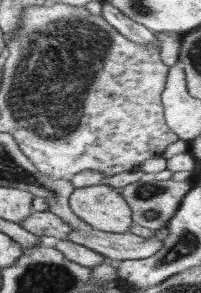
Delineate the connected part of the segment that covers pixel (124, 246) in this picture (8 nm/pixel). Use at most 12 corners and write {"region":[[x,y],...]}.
{"region":[[72,229],[68,239],[113,262],[149,258],[164,244],[154,234]]}

